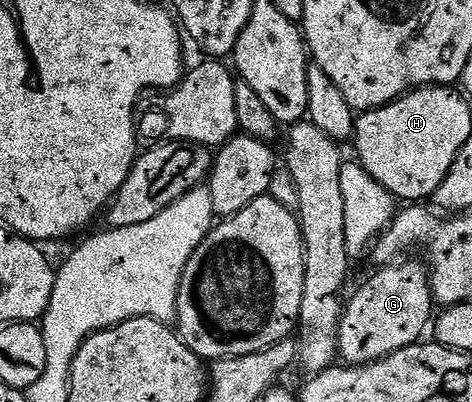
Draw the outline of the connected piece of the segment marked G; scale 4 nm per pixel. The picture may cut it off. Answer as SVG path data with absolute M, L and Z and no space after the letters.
M402 261L378 268L351 298L349 295L338 325L338 358L345 365L375 362L392 352L400 352L400 348L415 345L425 330L427 333L436 310L434 295L430 293L430 271L423 263L421 266L418 262Z

